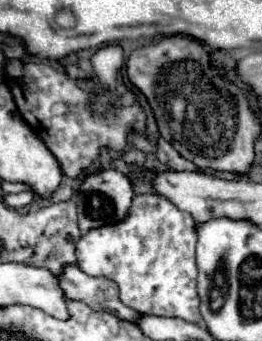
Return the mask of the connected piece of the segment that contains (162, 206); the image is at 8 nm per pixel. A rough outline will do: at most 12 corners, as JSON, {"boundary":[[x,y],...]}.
{"boundary":[[165,196],[89,230],[77,266],[147,316],[201,322],[195,220]]}

